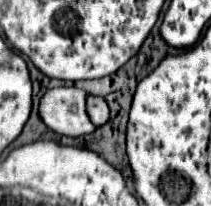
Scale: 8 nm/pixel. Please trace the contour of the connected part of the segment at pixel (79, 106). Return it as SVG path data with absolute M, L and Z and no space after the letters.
M76 86L54 88L40 100L40 118L44 124L62 136L86 136L96 130L86 114L88 94Z

